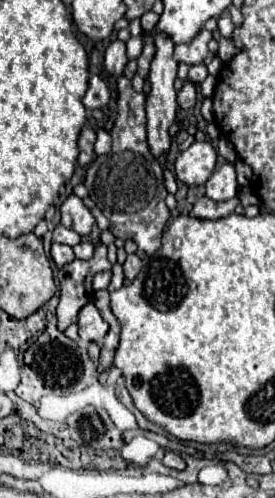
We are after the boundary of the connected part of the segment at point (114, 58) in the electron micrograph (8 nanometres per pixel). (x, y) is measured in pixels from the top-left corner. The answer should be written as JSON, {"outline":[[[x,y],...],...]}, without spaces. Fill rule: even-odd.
{"outline":[[[116,39],[106,49],[104,67],[110,75],[120,77],[124,73],[126,63],[128,63],[128,57],[126,57],[125,42]]]}

